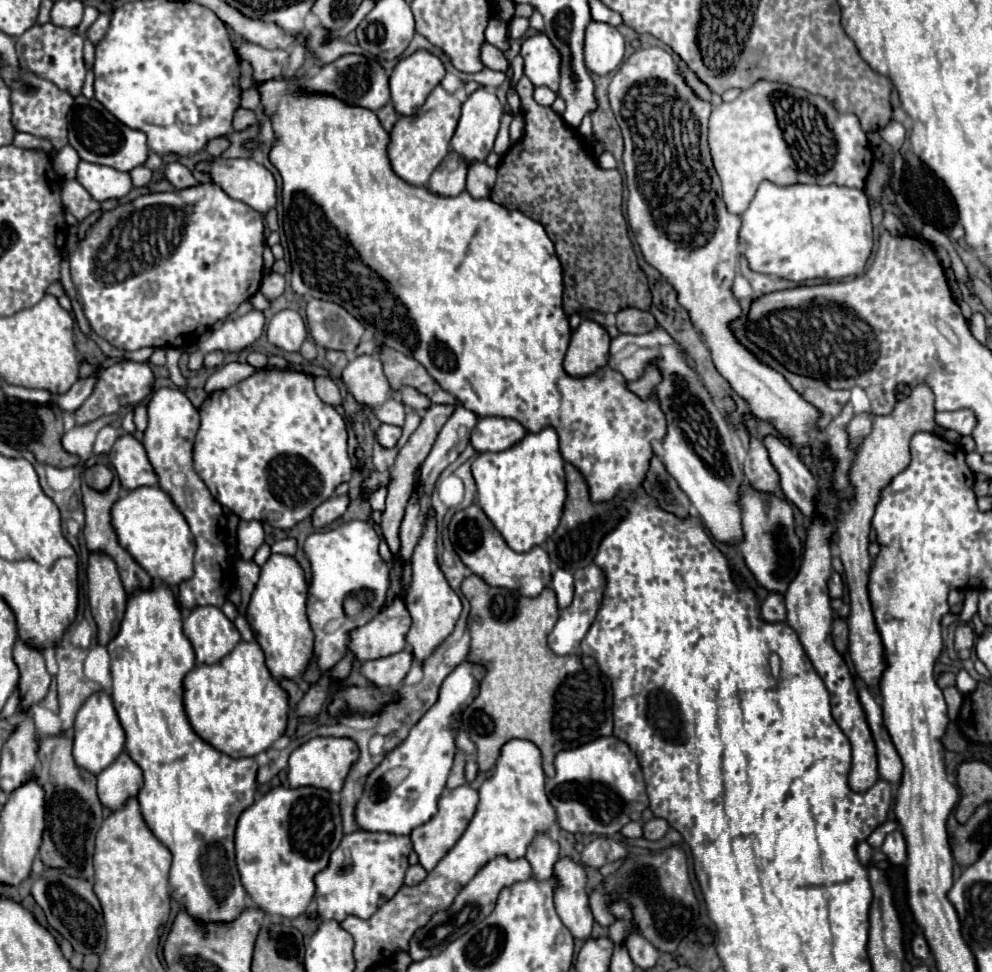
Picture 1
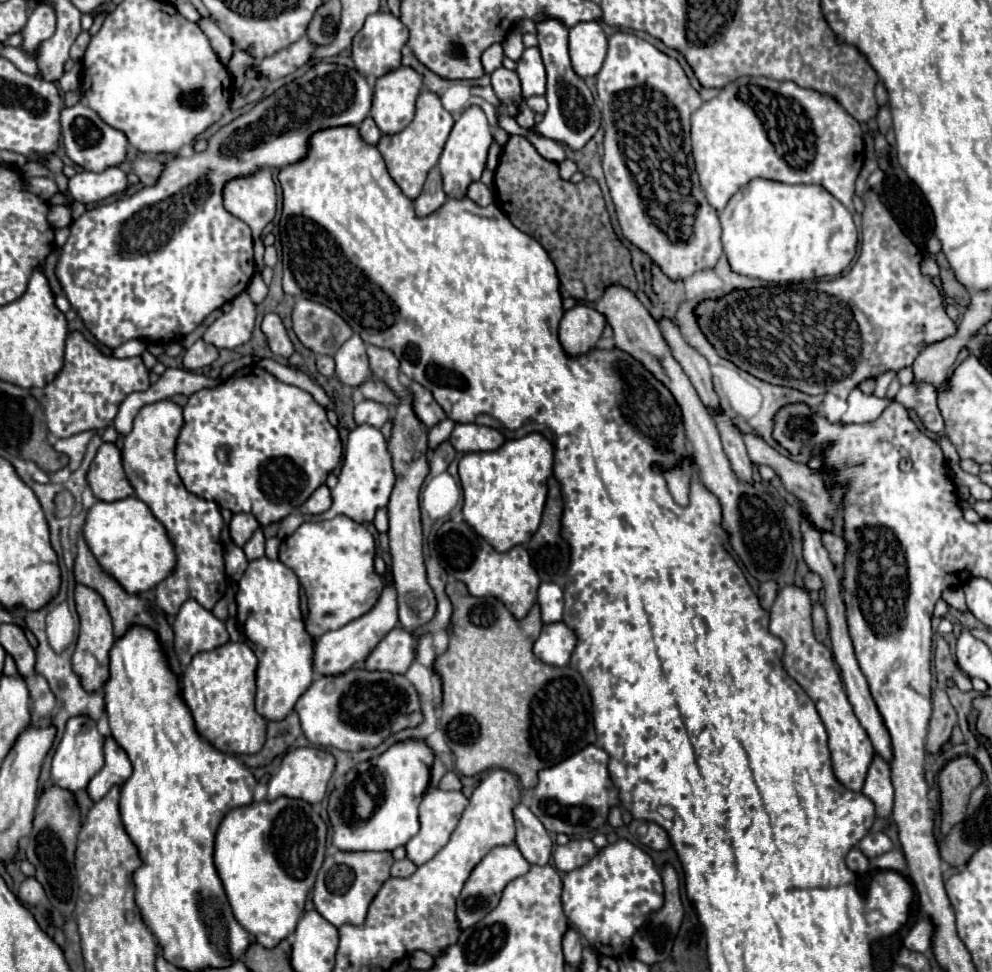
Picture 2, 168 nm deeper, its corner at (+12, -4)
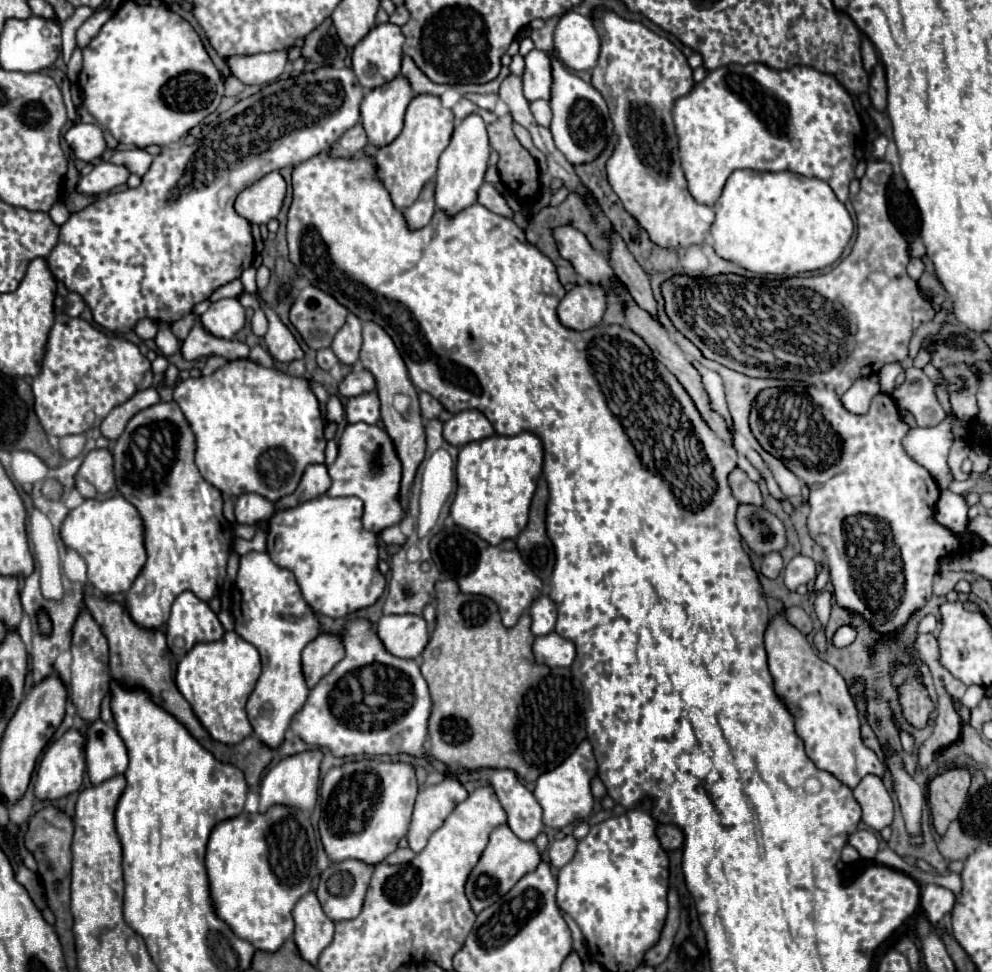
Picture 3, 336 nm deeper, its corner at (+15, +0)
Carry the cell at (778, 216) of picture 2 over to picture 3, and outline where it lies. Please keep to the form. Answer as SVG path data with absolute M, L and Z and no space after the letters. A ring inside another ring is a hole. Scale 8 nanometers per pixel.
M735 170L727 180L721 198L715 204L711 242L721 258L739 264L745 270L759 274L795 276L831 266L843 254L845 246L853 236L853 230L853 220L847 208L835 198L827 182L819 178L805 178L793 172Z

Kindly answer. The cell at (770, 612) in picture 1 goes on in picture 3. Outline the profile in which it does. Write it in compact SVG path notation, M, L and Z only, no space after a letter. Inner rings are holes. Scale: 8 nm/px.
M769 554L769 556L763 558L761 574L767 576L767 578L771 578L771 580L775 580L775 578L779 576L781 568L783 568L783 560L781 560L781 556L779 556L779 554Z

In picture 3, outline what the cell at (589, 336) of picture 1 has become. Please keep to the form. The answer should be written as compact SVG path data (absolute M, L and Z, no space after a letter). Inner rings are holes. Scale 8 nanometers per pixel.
M575 286L565 294L557 308L557 316L565 328L583 332L601 324L605 314L605 288L601 286Z

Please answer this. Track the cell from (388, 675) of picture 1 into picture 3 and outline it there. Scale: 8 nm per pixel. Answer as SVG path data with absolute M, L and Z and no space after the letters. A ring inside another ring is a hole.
M381 616L377 624L377 636L385 644L385 650L397 658L413 660L427 646L429 632L421 616Z

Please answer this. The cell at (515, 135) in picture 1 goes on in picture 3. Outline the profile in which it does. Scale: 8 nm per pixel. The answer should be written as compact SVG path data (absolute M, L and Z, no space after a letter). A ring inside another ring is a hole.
M555 50L549 52L549 58L551 58L551 74L553 74L549 106L553 112L551 134L555 140L555 146L565 154L565 158L571 164L591 162L601 154L601 150L605 148L607 136L611 136L611 132L613 132L607 104L605 104L603 96L591 84L585 84L579 76L569 74L563 68L563 62L559 60Z

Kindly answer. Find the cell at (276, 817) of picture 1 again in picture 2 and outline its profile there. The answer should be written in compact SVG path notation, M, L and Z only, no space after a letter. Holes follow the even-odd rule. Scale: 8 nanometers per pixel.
M278 798L274 802L254 802L250 806L234 808L222 820L214 842L214 866L222 880L234 918L246 928L258 944L274 948L288 934L296 930L296 922L304 914L306 896L314 886L316 874L322 866L326 850L326 824L316 808L304 800Z

